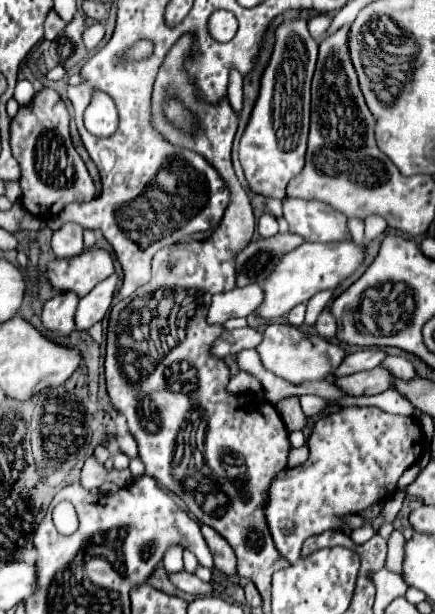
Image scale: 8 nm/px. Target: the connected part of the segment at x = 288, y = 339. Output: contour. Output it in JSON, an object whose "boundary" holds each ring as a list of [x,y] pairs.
{"boundary":[[[272,322],[266,326],[264,338],[256,346],[256,350],[258,350],[260,360],[266,370],[270,370],[272,374],[276,374],[288,382],[294,382],[294,384],[300,384],[306,380],[330,380],[332,382],[334,376],[330,376],[330,374],[340,366],[340,362],[346,356],[344,350],[338,348],[336,344],[332,344],[316,334],[308,334],[292,324],[280,324],[280,322]]]}

